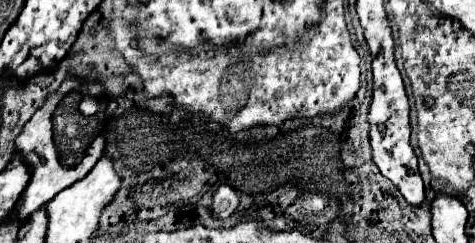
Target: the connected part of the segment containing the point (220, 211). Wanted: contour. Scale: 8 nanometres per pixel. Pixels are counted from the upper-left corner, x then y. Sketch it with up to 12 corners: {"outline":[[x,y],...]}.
{"outline":[[217,189],[211,213],[229,217],[239,205],[233,189]]}

